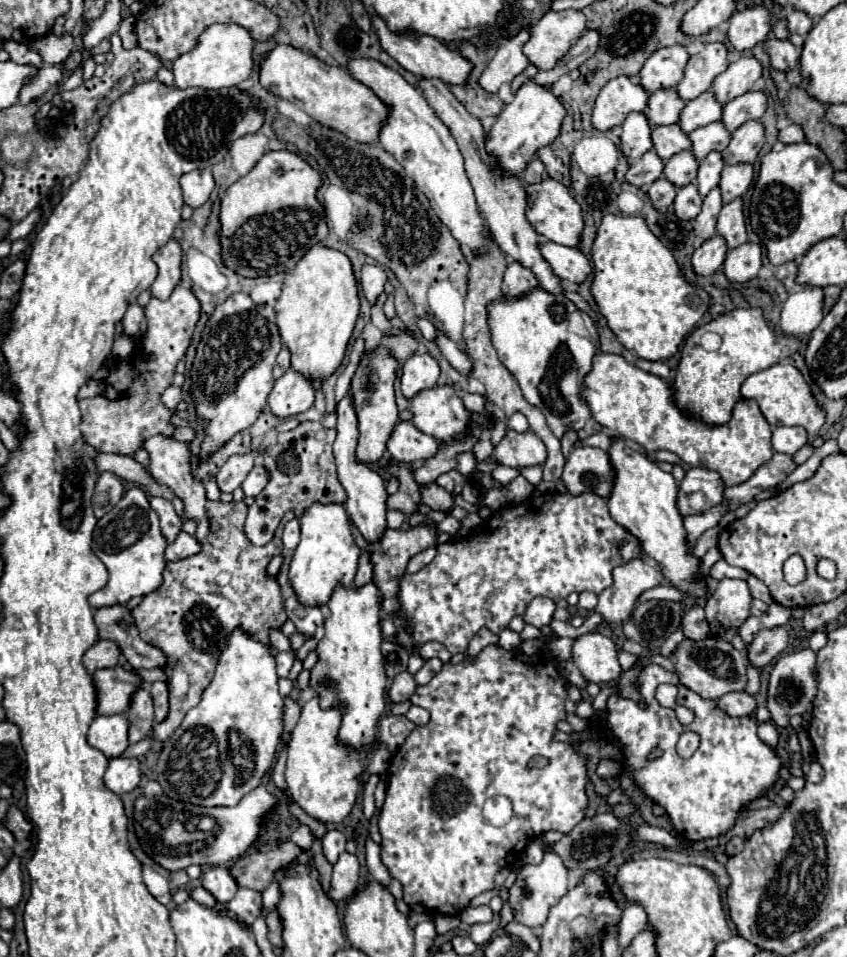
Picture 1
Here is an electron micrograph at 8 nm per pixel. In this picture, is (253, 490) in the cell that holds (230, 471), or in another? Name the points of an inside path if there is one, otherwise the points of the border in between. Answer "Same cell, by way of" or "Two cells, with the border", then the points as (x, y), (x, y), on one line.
Two cells, with the border (241, 487), (242, 483), (246, 480), (246, 477), (248, 477), (248, 475), (250, 474), (250, 471), (254, 468), (254, 465), (258, 462)

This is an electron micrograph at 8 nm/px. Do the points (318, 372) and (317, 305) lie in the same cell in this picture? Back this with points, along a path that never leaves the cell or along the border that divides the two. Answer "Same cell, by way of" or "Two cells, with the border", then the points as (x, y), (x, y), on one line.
Same cell, by way of (319, 339)

